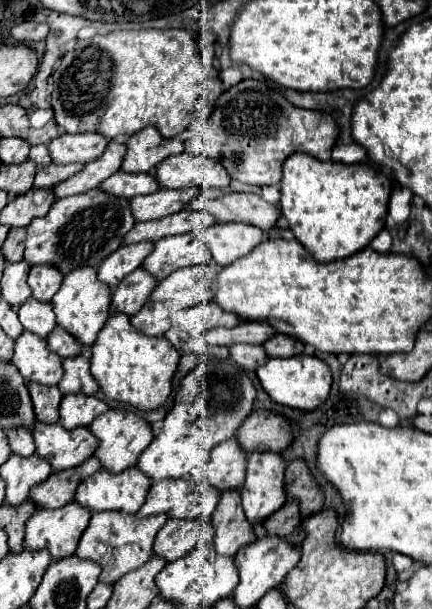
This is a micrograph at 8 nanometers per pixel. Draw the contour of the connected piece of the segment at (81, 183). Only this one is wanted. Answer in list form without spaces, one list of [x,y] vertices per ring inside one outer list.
[[[111,141],[101,157],[85,163],[85,167],[77,175],[57,183],[55,187],[51,187],[51,191],[53,191],[55,199],[85,193],[85,191],[97,187],[101,181],[105,181],[115,171],[119,171],[119,167],[121,167],[121,143]]]

